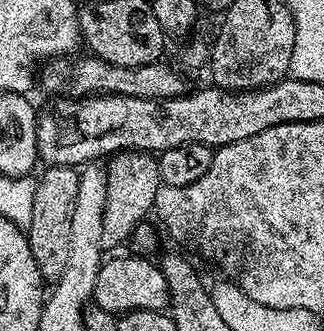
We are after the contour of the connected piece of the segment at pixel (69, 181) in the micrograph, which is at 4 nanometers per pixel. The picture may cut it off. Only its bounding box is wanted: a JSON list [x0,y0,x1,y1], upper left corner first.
[26,164,79,282]

